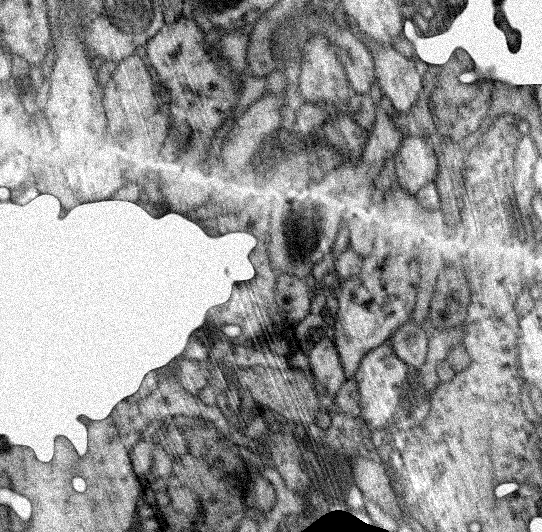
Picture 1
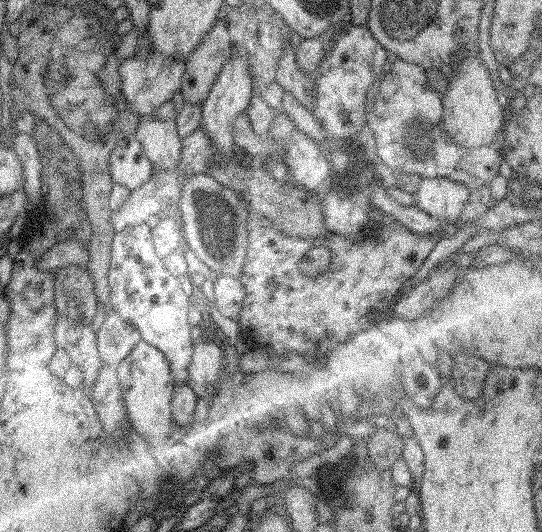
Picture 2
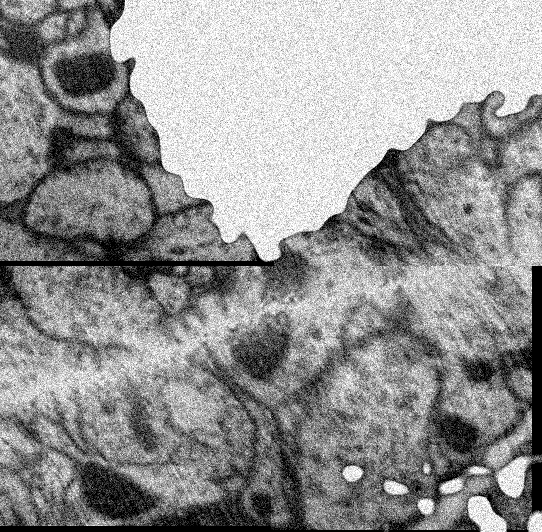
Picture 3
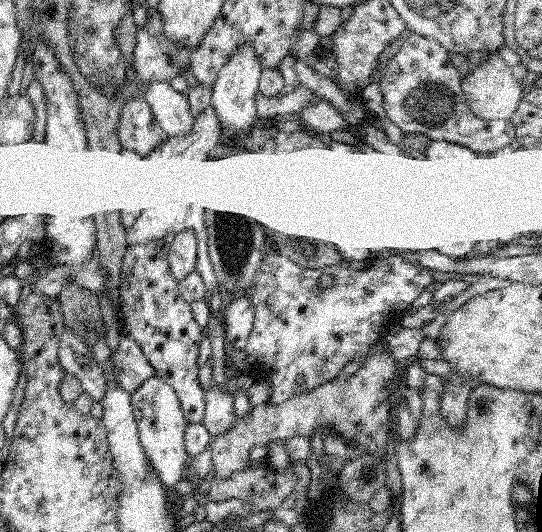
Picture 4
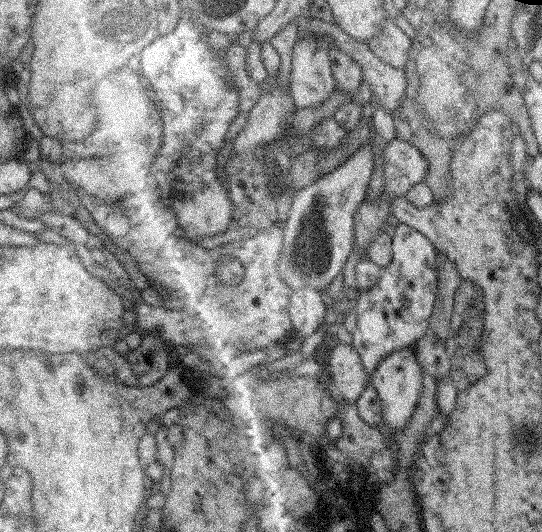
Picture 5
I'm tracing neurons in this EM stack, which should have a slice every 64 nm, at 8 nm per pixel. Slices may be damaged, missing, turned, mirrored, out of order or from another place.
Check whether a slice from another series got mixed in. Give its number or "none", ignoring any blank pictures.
3

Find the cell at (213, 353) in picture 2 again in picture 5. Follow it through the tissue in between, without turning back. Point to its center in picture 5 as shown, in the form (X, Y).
(347, 374)

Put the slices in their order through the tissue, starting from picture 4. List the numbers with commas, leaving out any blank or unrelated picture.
4, 2, 1, 5

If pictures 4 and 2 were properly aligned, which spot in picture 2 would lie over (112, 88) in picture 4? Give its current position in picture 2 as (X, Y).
(100, 132)

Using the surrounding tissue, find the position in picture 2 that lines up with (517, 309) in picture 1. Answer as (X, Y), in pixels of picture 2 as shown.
(4, 311)

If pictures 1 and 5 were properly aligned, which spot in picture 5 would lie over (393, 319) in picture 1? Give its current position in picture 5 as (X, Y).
(408, 325)

